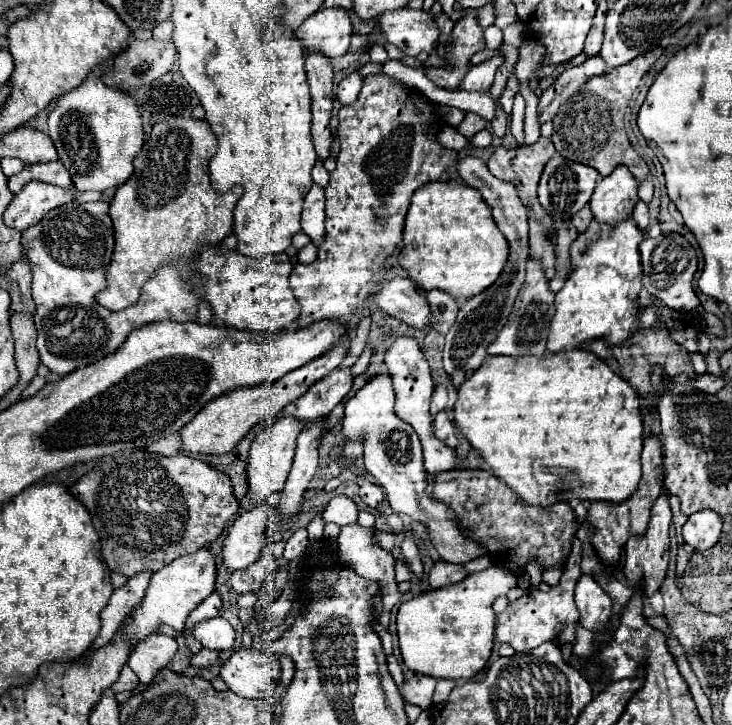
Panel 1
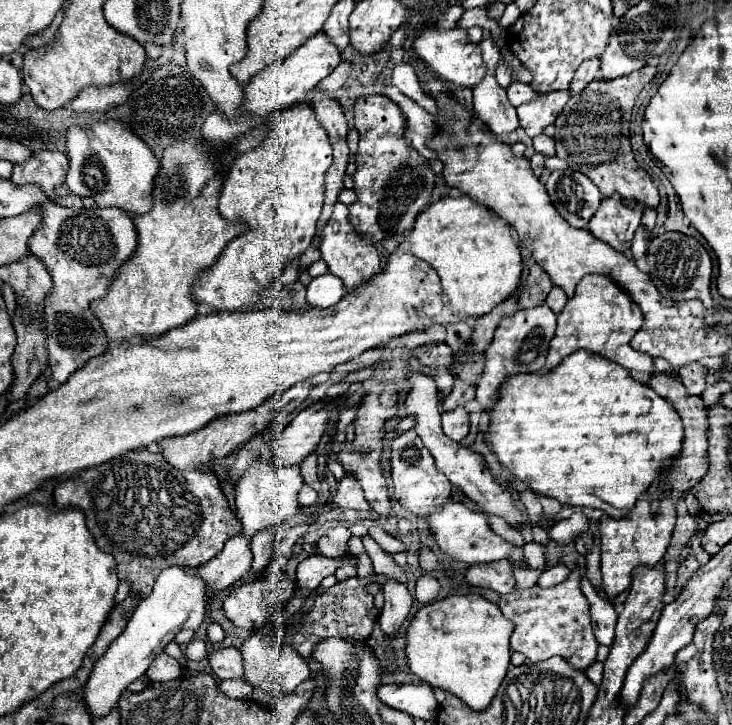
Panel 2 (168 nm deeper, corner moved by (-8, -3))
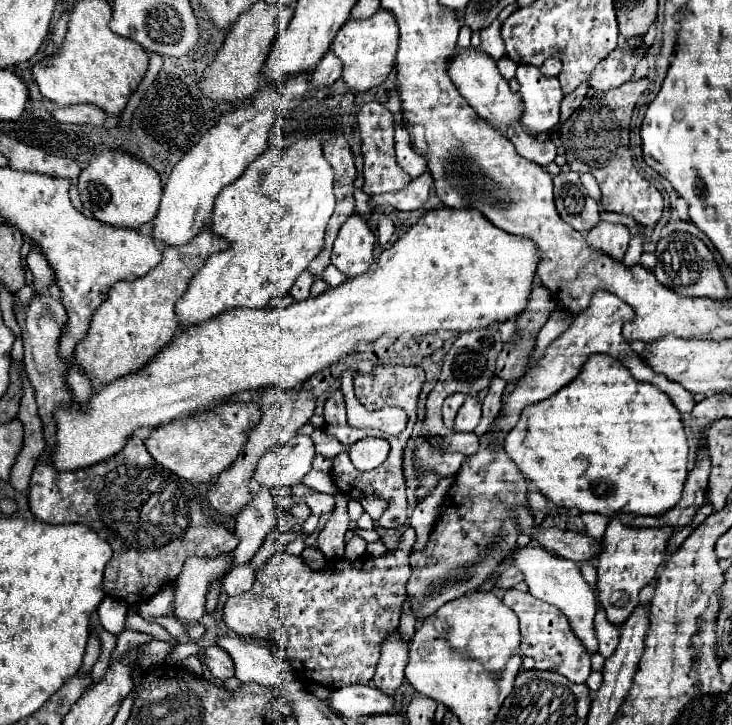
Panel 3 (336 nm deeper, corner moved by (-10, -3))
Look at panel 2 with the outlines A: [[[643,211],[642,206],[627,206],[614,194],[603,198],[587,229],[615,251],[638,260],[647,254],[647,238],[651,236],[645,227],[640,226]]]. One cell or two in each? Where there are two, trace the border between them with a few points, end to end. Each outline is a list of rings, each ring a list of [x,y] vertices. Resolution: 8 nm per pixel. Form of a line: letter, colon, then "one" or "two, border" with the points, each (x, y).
A: two, border (639, 225), (630, 241), (629, 253)

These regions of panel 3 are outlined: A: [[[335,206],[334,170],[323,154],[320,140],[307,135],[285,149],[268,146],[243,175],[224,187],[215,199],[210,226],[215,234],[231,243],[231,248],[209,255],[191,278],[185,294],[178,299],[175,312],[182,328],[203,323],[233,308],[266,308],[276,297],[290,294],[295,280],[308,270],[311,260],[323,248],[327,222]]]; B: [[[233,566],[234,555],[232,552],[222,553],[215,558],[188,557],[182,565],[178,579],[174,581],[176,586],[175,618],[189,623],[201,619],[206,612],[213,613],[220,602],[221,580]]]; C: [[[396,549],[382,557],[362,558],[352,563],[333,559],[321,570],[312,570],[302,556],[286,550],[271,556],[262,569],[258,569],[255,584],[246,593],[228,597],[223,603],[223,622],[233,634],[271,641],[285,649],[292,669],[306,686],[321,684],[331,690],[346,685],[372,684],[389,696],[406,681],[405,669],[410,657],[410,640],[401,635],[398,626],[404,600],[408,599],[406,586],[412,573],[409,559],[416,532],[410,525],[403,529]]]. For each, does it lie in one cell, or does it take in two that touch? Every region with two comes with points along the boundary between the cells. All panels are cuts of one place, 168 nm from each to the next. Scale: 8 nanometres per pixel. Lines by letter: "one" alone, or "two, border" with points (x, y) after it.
A: one
B: two, border (220, 580), (207, 593), (205, 601), (206, 611)
C: two, border (397, 628), (393, 629), (379, 643), (379, 658), (369, 681), (370, 683)

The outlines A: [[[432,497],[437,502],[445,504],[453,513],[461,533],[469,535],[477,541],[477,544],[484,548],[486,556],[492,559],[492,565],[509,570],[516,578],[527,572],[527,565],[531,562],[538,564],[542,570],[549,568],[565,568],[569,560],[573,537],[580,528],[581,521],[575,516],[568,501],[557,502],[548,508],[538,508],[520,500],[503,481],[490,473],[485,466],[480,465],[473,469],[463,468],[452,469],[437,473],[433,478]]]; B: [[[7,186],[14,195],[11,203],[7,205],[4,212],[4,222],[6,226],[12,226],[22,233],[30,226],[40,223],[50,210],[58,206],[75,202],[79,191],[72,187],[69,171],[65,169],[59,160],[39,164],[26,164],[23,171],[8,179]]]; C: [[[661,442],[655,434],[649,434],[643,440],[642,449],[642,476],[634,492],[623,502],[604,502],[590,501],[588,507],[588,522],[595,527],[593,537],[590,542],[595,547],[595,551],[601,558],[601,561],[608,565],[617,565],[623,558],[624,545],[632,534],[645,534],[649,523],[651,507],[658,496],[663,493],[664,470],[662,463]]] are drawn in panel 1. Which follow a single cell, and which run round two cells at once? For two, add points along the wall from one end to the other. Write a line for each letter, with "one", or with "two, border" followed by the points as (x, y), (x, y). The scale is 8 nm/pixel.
A: one
B: two, border (71, 187), (34, 180), (29, 181), (13, 194)
C: one

